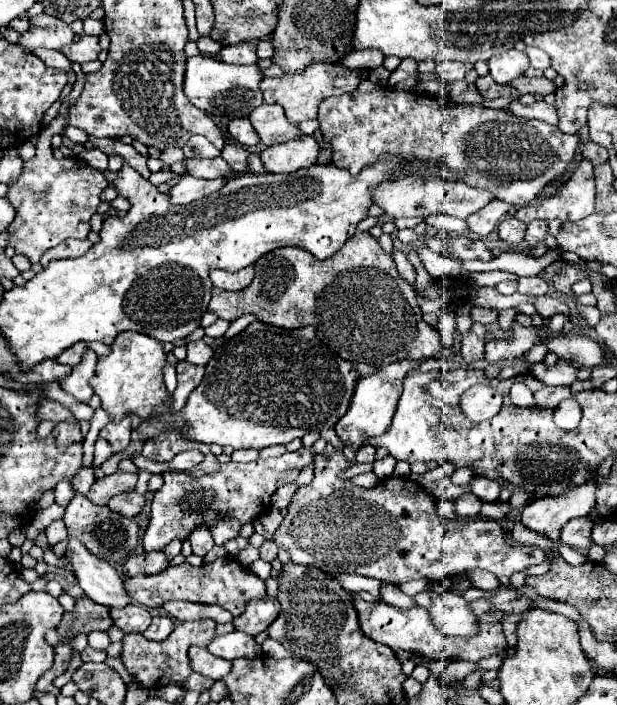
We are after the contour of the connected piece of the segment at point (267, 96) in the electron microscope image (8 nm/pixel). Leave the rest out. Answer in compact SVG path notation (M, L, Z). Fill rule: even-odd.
M310 63L304 73L294 73L294 75L286 73L284 77L264 77L260 83L260 91L264 95L264 103L280 103L286 111L286 117L292 123L300 123L318 117L318 105L322 99L358 89L362 81L360 73L362 73L360 69L346 69L344 65Z

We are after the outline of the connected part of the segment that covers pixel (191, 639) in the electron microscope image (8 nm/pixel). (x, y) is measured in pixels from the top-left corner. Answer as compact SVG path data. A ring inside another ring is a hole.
M212 619L180 623L168 635L168 639L164 639L160 643L152 643L148 639L144 639L140 633L124 635L124 639L122 639L124 647L122 647L120 659L126 667L126 671L136 679L136 683L140 683L146 689L160 689L160 687L166 687L166 685L178 685L178 687L186 689L184 683L192 673L190 661L188 661L188 649L192 645L206 647L214 639L214 627L216 627L216 623L212 623Z

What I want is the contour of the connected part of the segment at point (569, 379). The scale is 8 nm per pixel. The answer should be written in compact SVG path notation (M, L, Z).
M558 361L558 365L544 365L544 363L536 363L534 367L528 369L528 373L534 377L534 379L540 379L544 385L552 385L552 387L558 387L558 385L572 385L576 381L576 367L572 367L570 363L564 363L564 361Z

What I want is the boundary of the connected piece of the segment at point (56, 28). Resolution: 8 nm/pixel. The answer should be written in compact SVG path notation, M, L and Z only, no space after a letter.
M46 13L36 15L30 19L32 29L28 33L22 35L20 45L26 51L32 51L34 47L48 47L48 49L60 49L68 43L72 43L74 33L70 31L70 27L58 19L58 17L50 17Z

